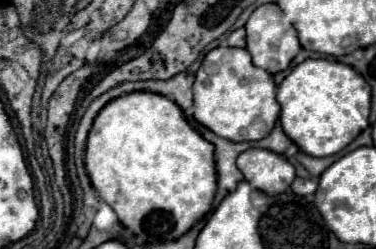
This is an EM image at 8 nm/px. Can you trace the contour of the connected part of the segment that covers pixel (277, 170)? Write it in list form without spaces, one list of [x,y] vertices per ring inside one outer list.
[[[247,149],[239,155],[237,167],[255,189],[267,195],[277,195],[279,191],[289,189],[295,179],[293,165],[283,155],[269,149]]]

